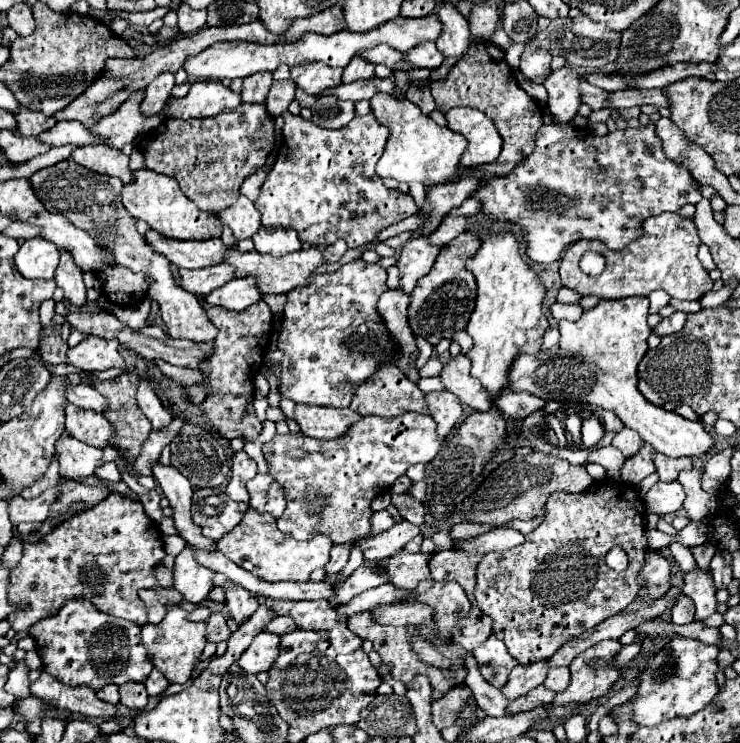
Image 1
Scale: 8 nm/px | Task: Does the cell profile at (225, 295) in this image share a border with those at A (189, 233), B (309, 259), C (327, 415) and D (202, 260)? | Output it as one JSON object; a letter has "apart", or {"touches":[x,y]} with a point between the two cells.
{"A":"apart","B":{"touches":[255,279]},"C":"apart","D":"apart"}

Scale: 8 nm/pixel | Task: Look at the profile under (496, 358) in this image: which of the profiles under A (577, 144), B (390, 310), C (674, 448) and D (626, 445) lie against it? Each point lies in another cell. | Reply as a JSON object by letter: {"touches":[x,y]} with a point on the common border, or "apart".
{"A":{"touches":[524,251]},"B":"apart","C":{"touches":[511,364]},"D":"apart"}

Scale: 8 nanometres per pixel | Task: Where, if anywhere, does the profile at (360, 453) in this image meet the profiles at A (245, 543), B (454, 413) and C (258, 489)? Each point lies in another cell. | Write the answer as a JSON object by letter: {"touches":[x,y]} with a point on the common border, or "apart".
{"A":{"touches":[304,539]},"B":{"touches":[436,428]},"C":{"touches":[284,490]}}

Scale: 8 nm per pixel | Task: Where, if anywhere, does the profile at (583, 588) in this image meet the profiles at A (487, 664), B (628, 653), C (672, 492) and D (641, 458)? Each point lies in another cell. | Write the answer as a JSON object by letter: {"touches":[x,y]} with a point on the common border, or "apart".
{"A":{"touches":[506,647]},"B":"apart","C":{"touches":[644,503]},"D":{"touches":[627,483]}}

